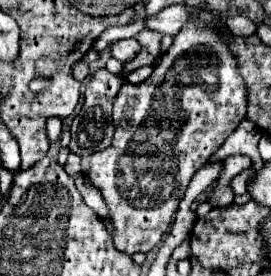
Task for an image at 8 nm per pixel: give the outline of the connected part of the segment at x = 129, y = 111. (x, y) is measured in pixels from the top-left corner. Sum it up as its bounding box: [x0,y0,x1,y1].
[83,18,247,256]

